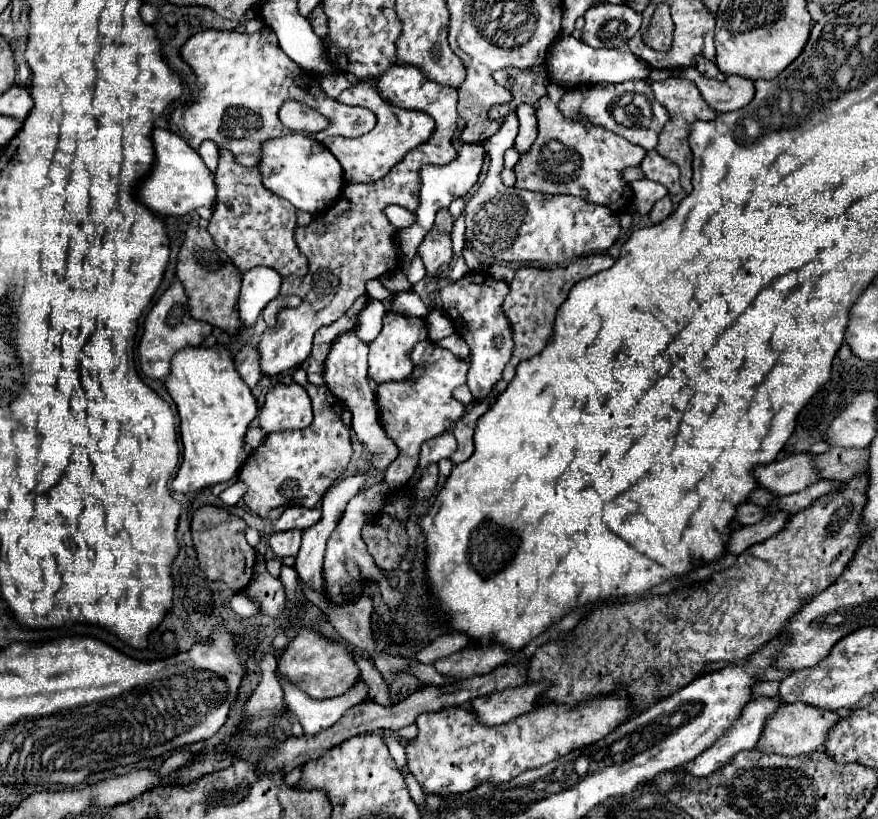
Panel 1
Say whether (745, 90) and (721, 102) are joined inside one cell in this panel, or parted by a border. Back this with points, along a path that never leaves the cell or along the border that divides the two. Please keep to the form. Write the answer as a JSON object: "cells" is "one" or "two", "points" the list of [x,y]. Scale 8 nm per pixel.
{"cells":"one","points":[[728,106]]}

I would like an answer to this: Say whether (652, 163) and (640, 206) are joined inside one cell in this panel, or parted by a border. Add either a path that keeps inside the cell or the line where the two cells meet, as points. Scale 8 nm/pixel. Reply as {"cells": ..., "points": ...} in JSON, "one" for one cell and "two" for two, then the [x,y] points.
{"cells":"two","points":[[646,179],[653,180],[653,182],[658,182],[659,184],[665,186],[665,188],[667,188],[668,190],[668,195]]}

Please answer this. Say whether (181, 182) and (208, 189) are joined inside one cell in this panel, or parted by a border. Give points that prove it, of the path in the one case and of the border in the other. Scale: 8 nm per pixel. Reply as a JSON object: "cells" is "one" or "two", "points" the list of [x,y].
{"cells":"one","points":[[195,189]]}

